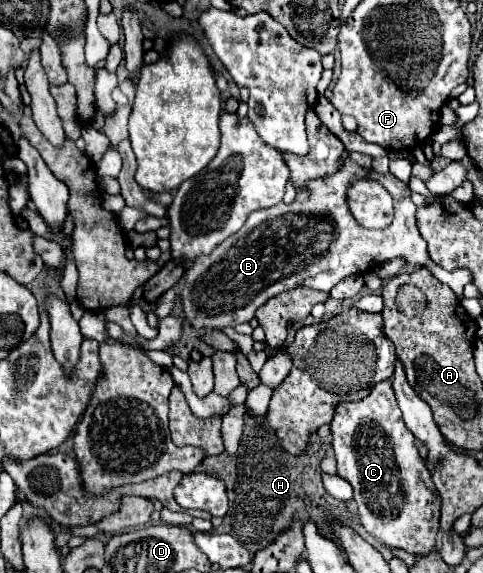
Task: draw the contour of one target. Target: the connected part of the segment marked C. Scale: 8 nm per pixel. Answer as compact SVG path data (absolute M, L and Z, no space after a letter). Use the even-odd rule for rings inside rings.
M382 381L380 385L374 385L372 393L362 401L340 403L330 427L332 447L338 459L338 475L346 479L354 489L354 501L358 505L362 527L388 547L398 547L416 555L430 553L436 547L442 501L436 493L436 487L432 485L432 477L424 465L424 459L418 455L414 435L404 425L392 383Z

